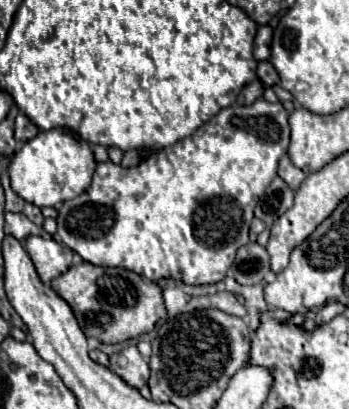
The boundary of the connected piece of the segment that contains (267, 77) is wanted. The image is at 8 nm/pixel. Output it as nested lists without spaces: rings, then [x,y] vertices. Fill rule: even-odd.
[[[260,62],[258,64],[258,78],[262,80],[264,86],[274,86],[278,82],[278,74],[270,62]]]

